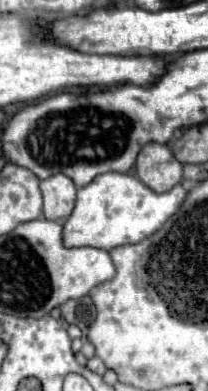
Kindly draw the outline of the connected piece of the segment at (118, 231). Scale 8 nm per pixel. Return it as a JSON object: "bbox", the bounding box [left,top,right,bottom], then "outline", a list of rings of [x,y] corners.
{"bbox":[63,173,185,249],"outline":[[[103,173],[97,175],[89,185],[77,191],[75,209],[63,223],[63,245],[65,247],[97,247],[113,249],[119,245],[139,243],[163,227],[163,223],[179,209],[185,199],[183,185],[175,185],[167,193],[155,193],[135,175],[125,173]]]}

